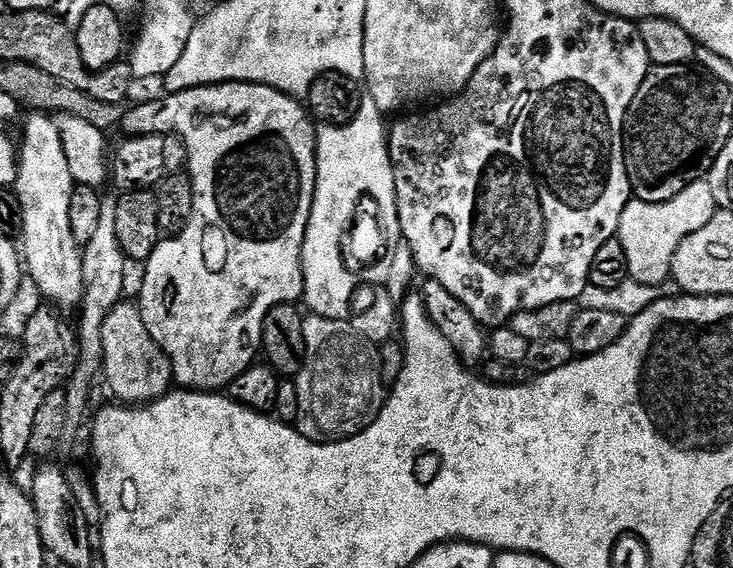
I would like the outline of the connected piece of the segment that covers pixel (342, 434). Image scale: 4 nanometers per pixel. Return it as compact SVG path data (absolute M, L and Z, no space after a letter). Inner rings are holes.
M305 315L304 325L302 326L302 334L306 342L306 350L304 351L304 365L300 367L300 372L294 377L296 384L296 420L294 419L294 427L296 431L303 434L308 440L313 440L319 444L337 444L340 440L348 440L351 436L357 436L363 428L368 428L374 422L374 418L382 410L386 399L386 386L382 382L382 374L380 373L380 350L377 345L366 342L352 329L348 320L335 320L334 318L322 318L321 316Z

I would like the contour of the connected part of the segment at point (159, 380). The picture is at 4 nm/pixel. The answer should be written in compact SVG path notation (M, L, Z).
M119 302L106 316L102 326L102 345L105 350L103 379L108 379L108 388L124 406L143 406L162 398L173 387L172 367L165 354L150 338L146 322L142 322L139 307L132 302Z

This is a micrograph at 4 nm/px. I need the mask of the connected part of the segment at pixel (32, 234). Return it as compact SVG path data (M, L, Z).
M37 111L29 116L32 117L24 124L24 145L21 143L18 148L14 185L18 202L22 202L22 260L27 275L37 283L45 301L60 310L76 310L81 307L84 286L82 248L74 242L70 231L70 194L74 181L55 119Z

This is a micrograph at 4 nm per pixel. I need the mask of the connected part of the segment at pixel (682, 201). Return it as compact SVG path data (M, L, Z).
M707 179L695 180L690 186L686 186L686 190L682 190L682 194L670 198L670 202L651 204L635 198L629 200L626 210L622 210L618 233L622 250L626 250L629 277L647 284L661 284L663 280L669 279L672 275L672 259L680 243L690 234L694 234L694 230L702 230L702 226L706 226L706 222L710 222L710 218L714 218L717 211L714 190L710 190Z

